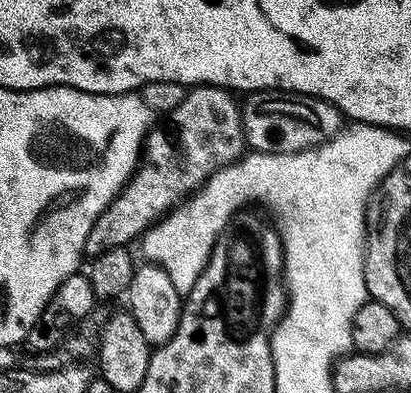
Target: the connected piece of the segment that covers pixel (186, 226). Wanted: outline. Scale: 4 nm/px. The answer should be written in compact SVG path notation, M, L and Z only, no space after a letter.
M231 165L215 170L198 191L192 193L141 236L139 245L146 261L159 265L170 275L173 288L184 298L191 294L201 272L211 259L212 248L223 232L230 227L233 214L246 206L231 202Z

